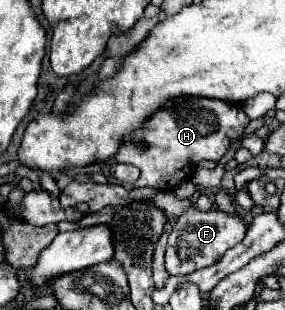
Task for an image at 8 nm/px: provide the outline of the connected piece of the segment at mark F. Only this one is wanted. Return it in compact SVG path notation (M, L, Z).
M189 208L189 212L175 220L167 252L165 252L165 270L169 274L191 274L199 268L215 264L229 248L239 244L245 238L247 220L237 214L227 214L223 210L207 210L201 212L197 208Z

